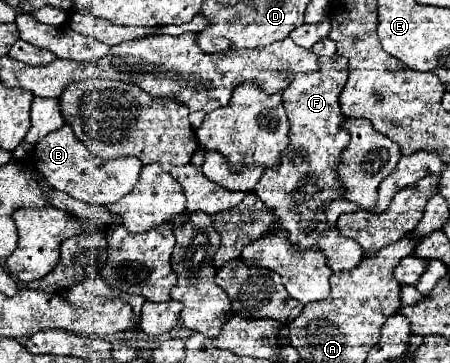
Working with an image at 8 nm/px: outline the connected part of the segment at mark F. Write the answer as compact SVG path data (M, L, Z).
M341 55L321 57L321 69L317 73L299 73L289 89L283 91L283 103L287 117L291 121L289 147L281 157L277 169L265 169L259 183L255 185L255 195L263 205L275 215L273 229L267 233L283 231L297 251L317 247L325 253L327 265L333 271L347 271L359 265L363 249L355 245L353 239L341 237L335 227L327 223L325 209L335 199L345 199L343 185L337 177L339 155L349 143L349 133L341 129L343 113L339 107L339 95L347 81L347 61Z

